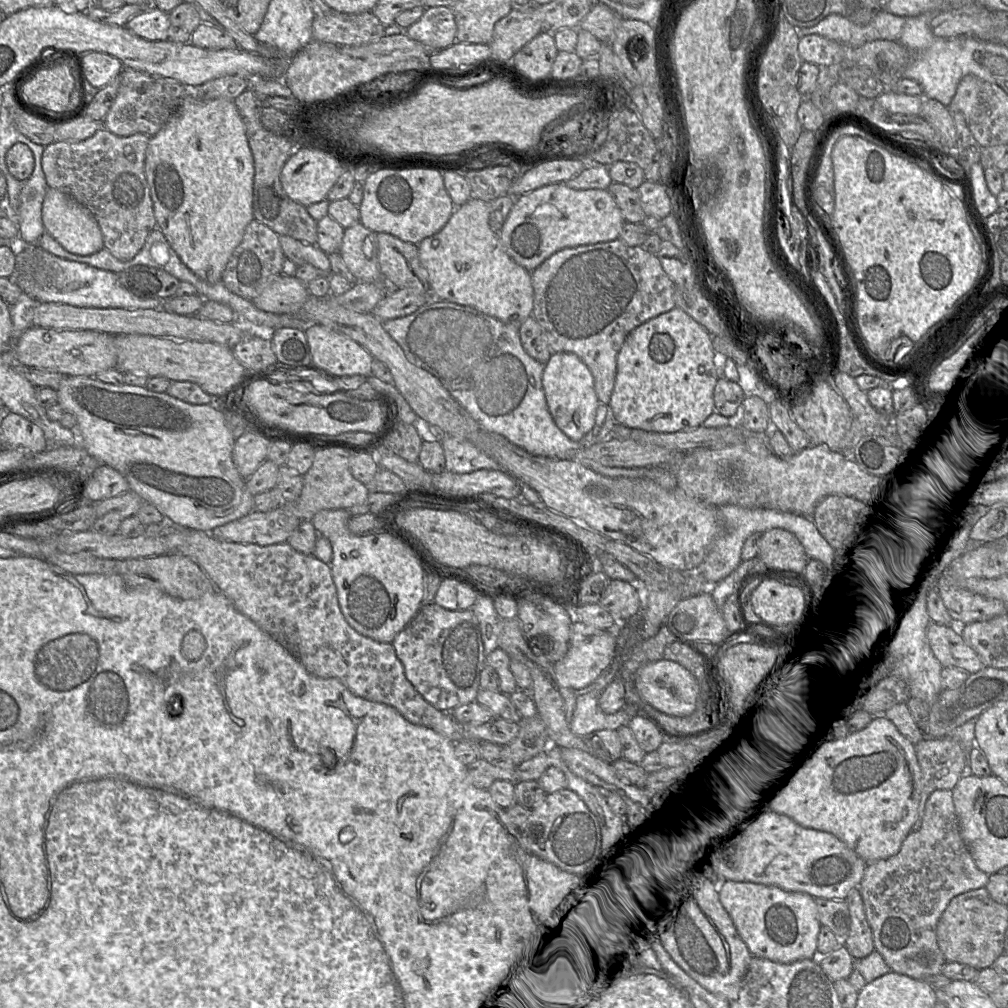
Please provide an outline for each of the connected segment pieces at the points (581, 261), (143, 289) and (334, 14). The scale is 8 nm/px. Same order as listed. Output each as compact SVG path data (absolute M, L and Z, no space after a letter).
M619 238L609 242L561 249L531 272L531 282L534 291L532 316L546 335L550 349L553 353L573 353L586 364L594 378L594 388L598 401L605 405L609 405L610 402L616 379L617 356L627 336L641 324L676 307L674 301L675 284L663 270L657 256L643 250L641 246L628 246Z
M145 265L132 266L118 273L118 280L134 295L150 299L173 297L180 282L162 269Z
M331 9L330 14L315 17L312 38L336 45L363 45L385 35L385 27L371 12L358 14L340 13Z

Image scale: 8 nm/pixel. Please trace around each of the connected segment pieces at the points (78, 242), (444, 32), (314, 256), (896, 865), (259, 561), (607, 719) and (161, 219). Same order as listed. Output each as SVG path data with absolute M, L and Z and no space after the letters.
M48 187L42 203L42 222L45 231L70 253L86 256L104 248L103 234L93 213L59 190Z
M451 7L425 8L421 18L405 29L406 34L431 50L441 50L456 42L457 26Z
M279 236L279 241L284 256L297 266L310 264L329 277L331 266L328 255L317 245L304 244L290 236Z
M935 790L926 802L920 829L912 830L908 834L896 855L868 863L859 885L866 918L873 935L874 948L882 955L891 971L916 980L922 980L928 975L941 974L947 960L938 946L937 923L955 896L983 888L988 880L989 875L976 866L961 837L952 790Z
M168 522L166 533L173 553L180 553L195 561L219 592L226 595L242 614L283 646L310 674L320 678L336 678L356 696L392 706L410 723L430 728L453 743L471 743L479 758L489 763L501 760L502 746L473 738L451 713L436 709L416 691L406 678L403 664L391 643L380 643L363 636L346 622L339 607L330 565L313 555L295 551L287 542L268 546L234 543L217 539L211 533Z
M586 693L576 697L576 706L570 723L573 734L586 736L604 729L617 730L628 724L630 718L624 709L614 714L606 714L600 709L598 705L600 694Z
M187 95L178 109L172 114L163 128L150 138L145 158L145 175L150 188L156 222L165 238L182 262L202 280L209 284L221 282L223 272L235 249L241 243L246 227L254 219L253 185L255 166L245 126L233 100L214 99L204 101Z

